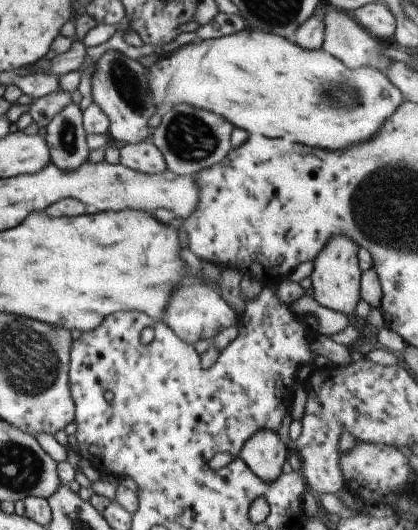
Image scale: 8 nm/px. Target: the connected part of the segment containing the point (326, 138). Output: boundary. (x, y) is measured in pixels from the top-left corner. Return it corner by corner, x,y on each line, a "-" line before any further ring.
248,27
227,36
183,44
144,69
156,107
160,101
188,104
222,115
246,133
278,137
288,143
294,143
296,109
296,131
304,143
328,150
341,150
371,138
401,105
402,97
384,73
372,66
350,69
322,48
302,49
285,37

